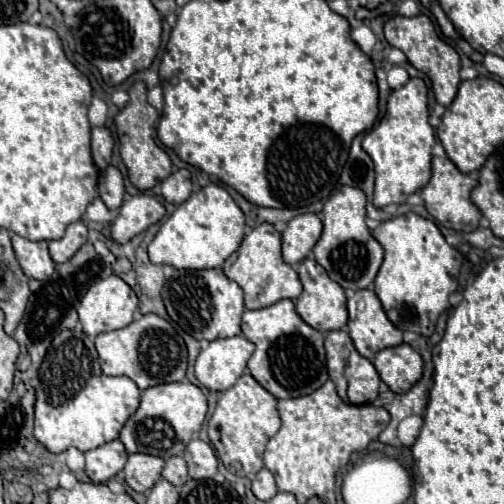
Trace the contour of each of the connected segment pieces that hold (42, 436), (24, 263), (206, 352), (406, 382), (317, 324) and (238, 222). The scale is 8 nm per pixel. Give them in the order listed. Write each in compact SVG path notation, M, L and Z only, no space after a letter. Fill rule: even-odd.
M62 329L54 339L52 339L52 345L48 347L48 353L40 365L40 371L38 371L38 383L36 383L36 405L34 405L34 439L38 443L42 443L50 453L62 453L66 451L68 447L76 447L80 451L90 451L90 449L96 449L108 441L114 441L122 429L122 425L126 423L126 419L134 413L134 409L138 407L140 403L140 389L136 387L134 381L130 381L128 377L110 377L110 375L104 375L102 369L100 369L100 363L98 363L98 353L96 353L96 347L94 347L94 341L80 329Z
M16 233L10 235L16 259L26 273L26 277L32 279L48 279L54 273L56 263L52 261L48 253L48 243L46 241L28 241Z
M242 335L210 341L208 347L202 349L196 359L196 379L212 393L226 391L244 373L246 361L252 351L254 345Z
M406 343L378 351L372 363L394 393L406 393L422 377L422 357Z
M304 259L298 263L298 269L296 269L302 285L304 285L304 291L302 295L296 299L296 311L298 315L314 329L326 333L326 331L334 331L334 329L342 329L348 321L348 311L346 311L346 295L344 295L344 289L332 281L326 271L322 269L322 265L318 265L314 259Z
M214 183L192 193L164 221L154 241L148 245L148 257L154 265L170 265L176 269L216 269L238 249L244 237L244 213L224 187Z

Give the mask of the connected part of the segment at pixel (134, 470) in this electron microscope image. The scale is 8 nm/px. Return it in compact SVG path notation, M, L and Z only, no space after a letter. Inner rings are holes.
M134 453L134 455L128 455L126 467L124 467L124 473L126 473L124 479L136 493L146 493L160 479L162 469L164 469L164 461L160 457Z

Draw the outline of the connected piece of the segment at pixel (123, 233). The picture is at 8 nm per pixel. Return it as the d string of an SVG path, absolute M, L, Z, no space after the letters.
M134 195L122 203L116 221L112 223L112 239L116 243L128 243L138 233L164 217L166 209L150 195Z

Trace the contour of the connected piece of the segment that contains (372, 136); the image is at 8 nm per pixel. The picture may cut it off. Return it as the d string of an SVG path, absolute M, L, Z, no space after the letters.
M410 79L404 87L390 93L386 115L370 133L366 133L362 141L362 149L372 157L376 171L374 207L406 203L408 195L420 191L426 181L430 181L430 159L434 143L434 129L428 123L428 89L422 79Z

